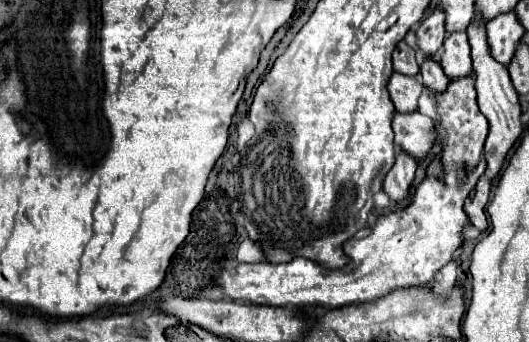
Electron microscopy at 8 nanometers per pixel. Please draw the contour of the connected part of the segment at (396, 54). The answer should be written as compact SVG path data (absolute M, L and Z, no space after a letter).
M401 41L393 51L393 69L401 75L417 75L419 73L417 55L405 41Z

